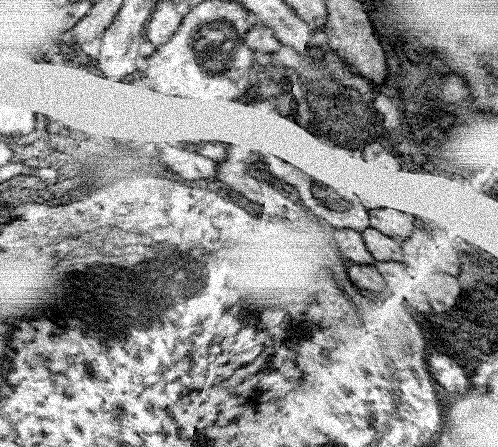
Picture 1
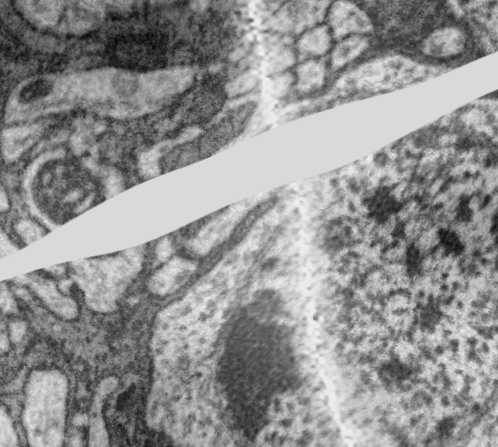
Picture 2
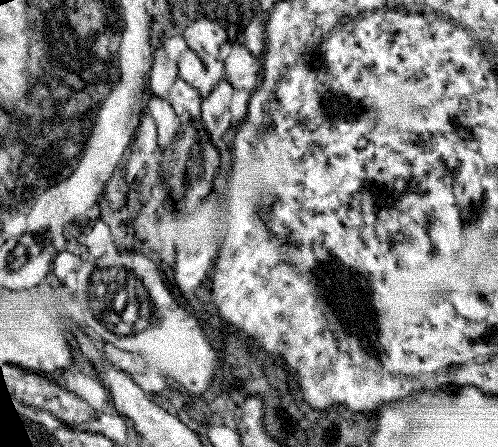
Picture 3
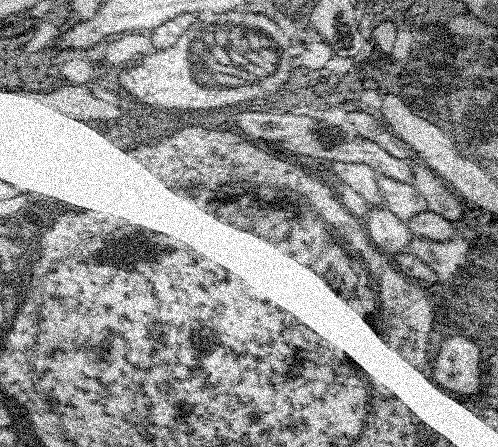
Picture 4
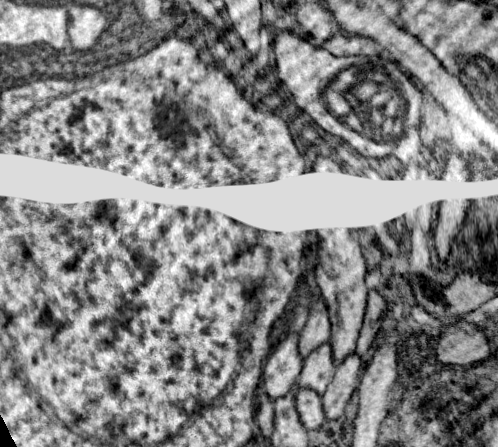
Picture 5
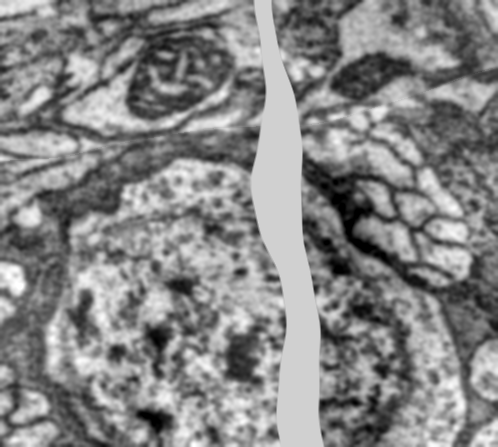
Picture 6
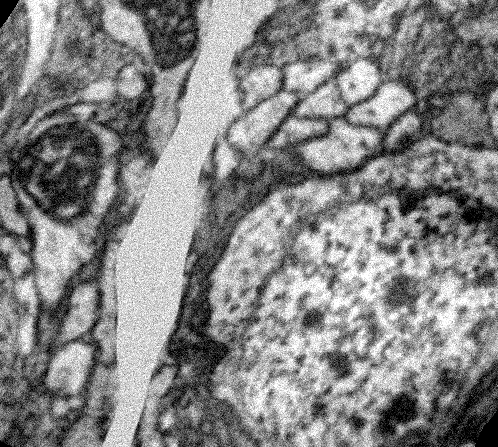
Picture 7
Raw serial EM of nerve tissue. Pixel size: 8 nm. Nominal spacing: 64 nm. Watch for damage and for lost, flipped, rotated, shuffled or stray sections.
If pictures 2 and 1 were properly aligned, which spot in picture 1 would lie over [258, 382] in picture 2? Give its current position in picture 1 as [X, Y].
[96, 303]

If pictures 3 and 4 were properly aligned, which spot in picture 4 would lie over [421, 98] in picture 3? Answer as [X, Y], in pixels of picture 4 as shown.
[264, 428]

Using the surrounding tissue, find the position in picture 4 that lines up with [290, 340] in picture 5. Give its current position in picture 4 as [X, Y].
[356, 199]

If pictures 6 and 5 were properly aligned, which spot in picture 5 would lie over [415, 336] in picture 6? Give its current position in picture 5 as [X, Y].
[208, 422]

